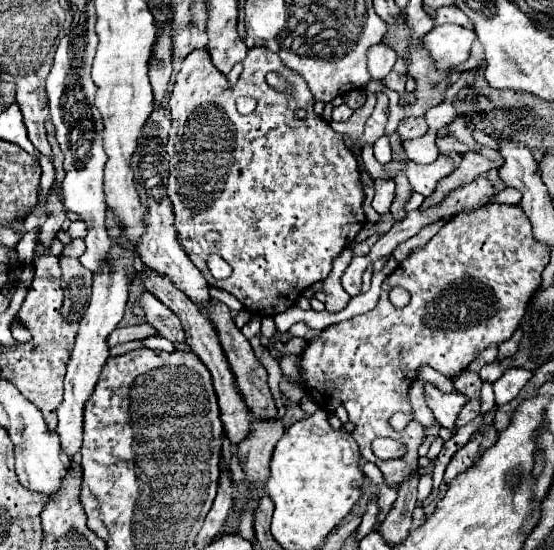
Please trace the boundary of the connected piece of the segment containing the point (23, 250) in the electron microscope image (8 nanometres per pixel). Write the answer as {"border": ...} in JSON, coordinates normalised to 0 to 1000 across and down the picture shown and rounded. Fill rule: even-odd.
{"border":[[[52,422],[52,425],[45,425],[38,436],[34,436],[34,444],[31,444],[31,465],[34,465],[34,476],[42,480],[42,484],[49,484],[49,480],[56,480],[56,469],[60,469],[60,455],[63,455],[63,436],[60,436],[60,422]]]}

